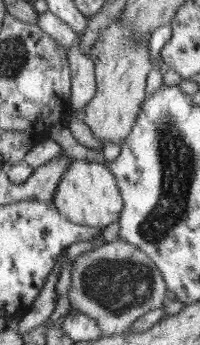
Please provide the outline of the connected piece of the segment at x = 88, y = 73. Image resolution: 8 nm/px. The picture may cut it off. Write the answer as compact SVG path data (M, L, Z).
M74 45L67 48L67 58L71 69L70 107L75 111L82 110L95 96L97 83L95 80L95 63L88 54Z

